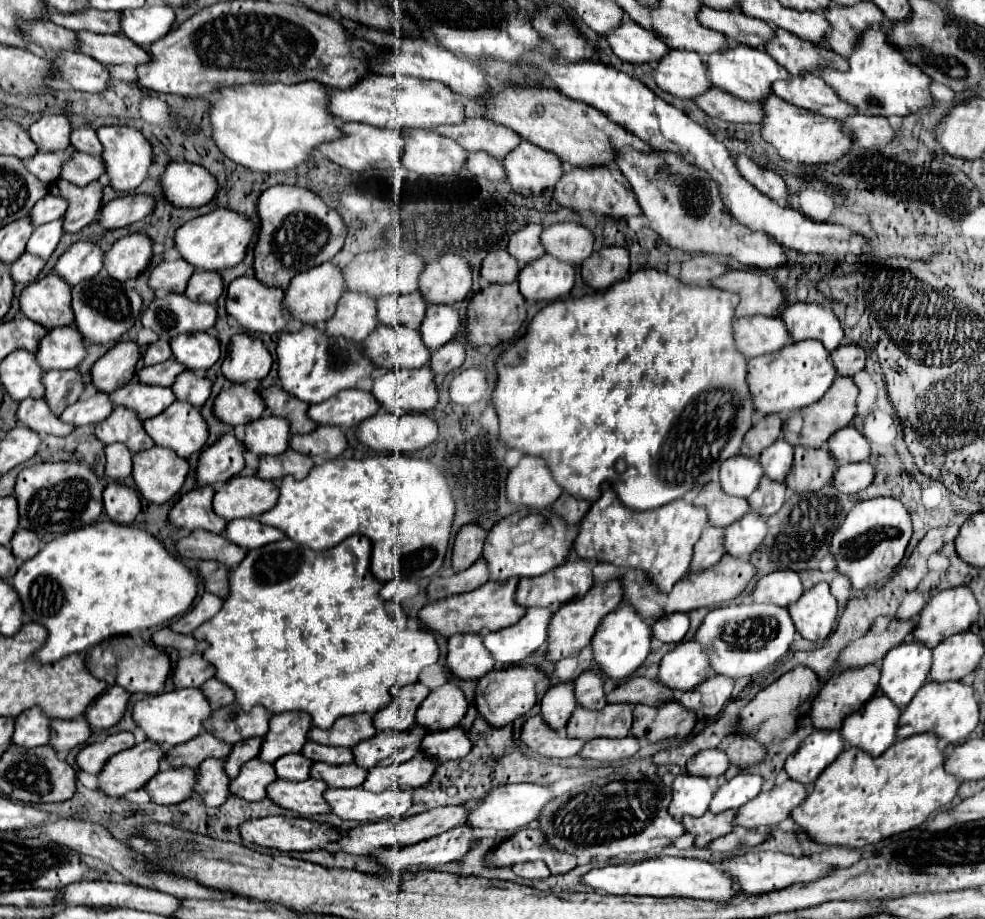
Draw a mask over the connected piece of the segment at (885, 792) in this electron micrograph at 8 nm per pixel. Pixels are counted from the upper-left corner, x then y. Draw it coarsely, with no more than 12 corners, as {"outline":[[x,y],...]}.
{"outline":[[933,733],[845,749],[791,819],[865,847],[921,825],[961,781]]}

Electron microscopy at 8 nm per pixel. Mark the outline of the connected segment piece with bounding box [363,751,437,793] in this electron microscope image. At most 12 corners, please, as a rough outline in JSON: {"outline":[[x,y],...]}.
{"outline":[[421,751],[407,763],[373,767],[363,789],[411,791],[425,785],[437,761]]}

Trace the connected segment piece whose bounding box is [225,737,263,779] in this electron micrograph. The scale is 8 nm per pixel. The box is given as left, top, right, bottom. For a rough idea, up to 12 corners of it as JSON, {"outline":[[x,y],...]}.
{"outline":[[261,737],[235,743],[225,759],[233,779],[243,763],[257,757]]}

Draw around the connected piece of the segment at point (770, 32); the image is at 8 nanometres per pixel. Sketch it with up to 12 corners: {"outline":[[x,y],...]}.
{"outline":[[703,7],[699,21],[729,39],[761,47],[775,29],[741,11]]}

